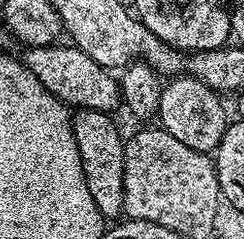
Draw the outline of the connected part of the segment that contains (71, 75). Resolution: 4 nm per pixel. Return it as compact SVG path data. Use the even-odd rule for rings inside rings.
M57 42L47 48L28 48L25 53L22 59L30 74L34 74L34 78L38 78L38 82L42 82L42 86L46 86L46 90L50 90L50 94L54 94L54 98L66 106L109 114L115 113L116 107L121 107L122 97L117 77L109 69L98 66L90 54L82 54L82 50L71 43Z

